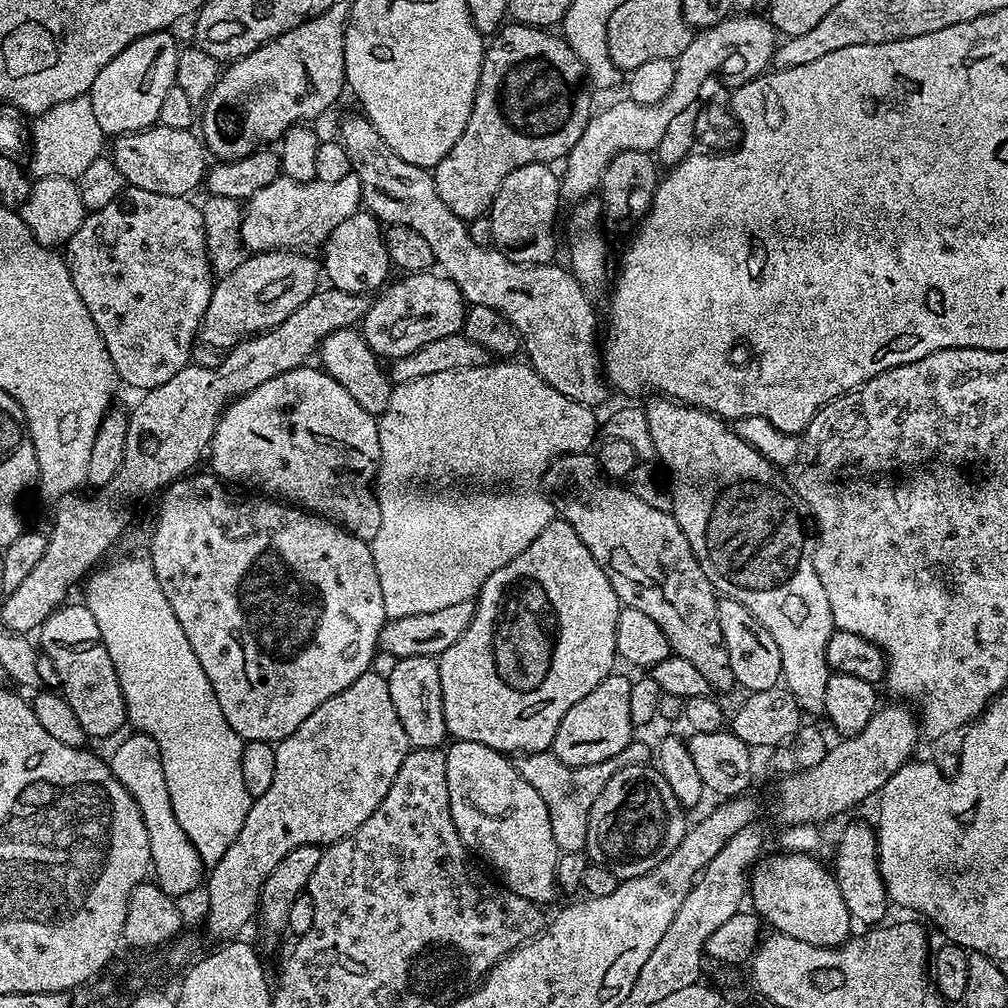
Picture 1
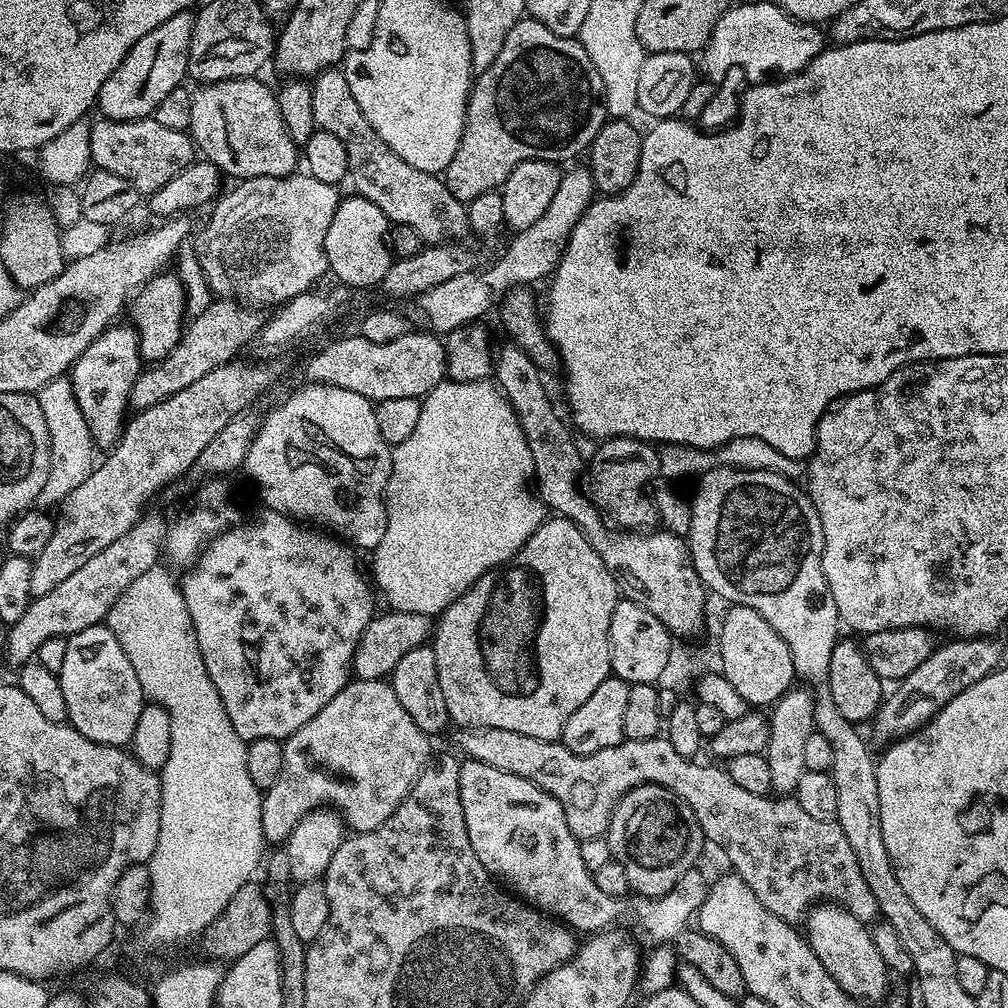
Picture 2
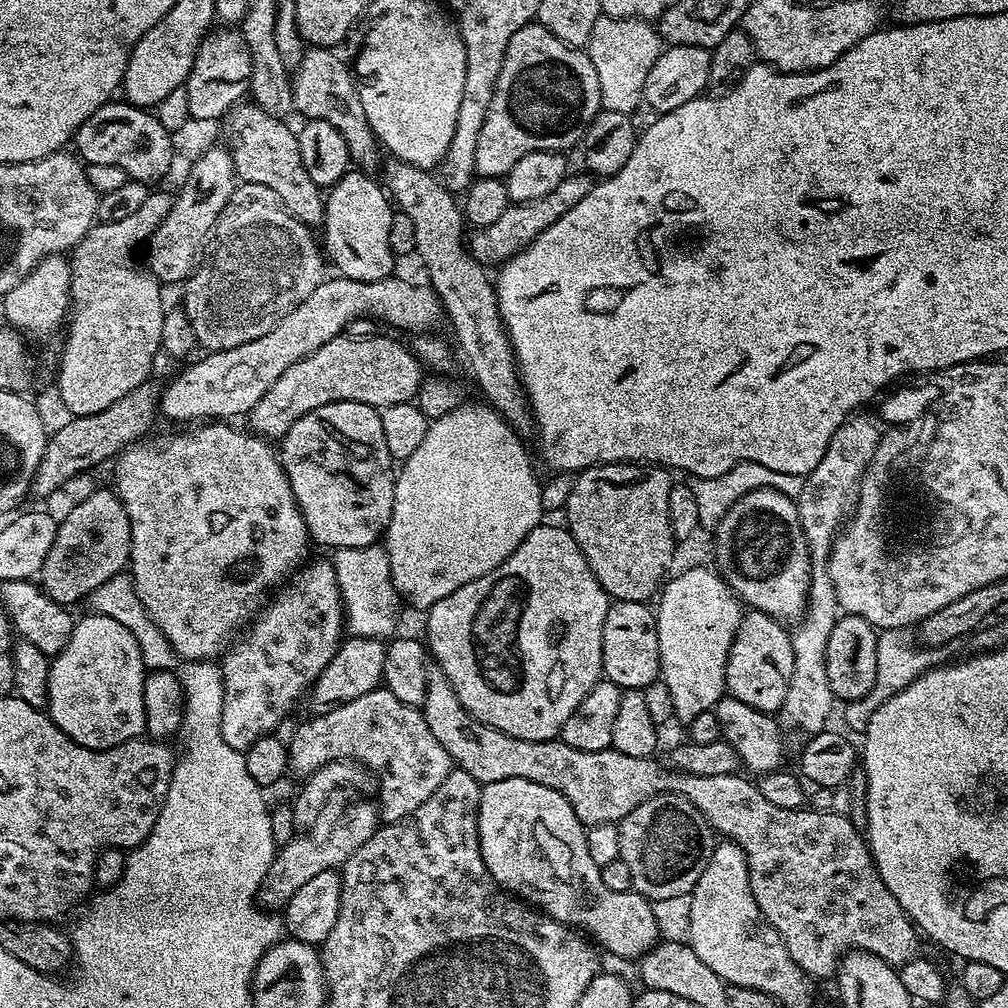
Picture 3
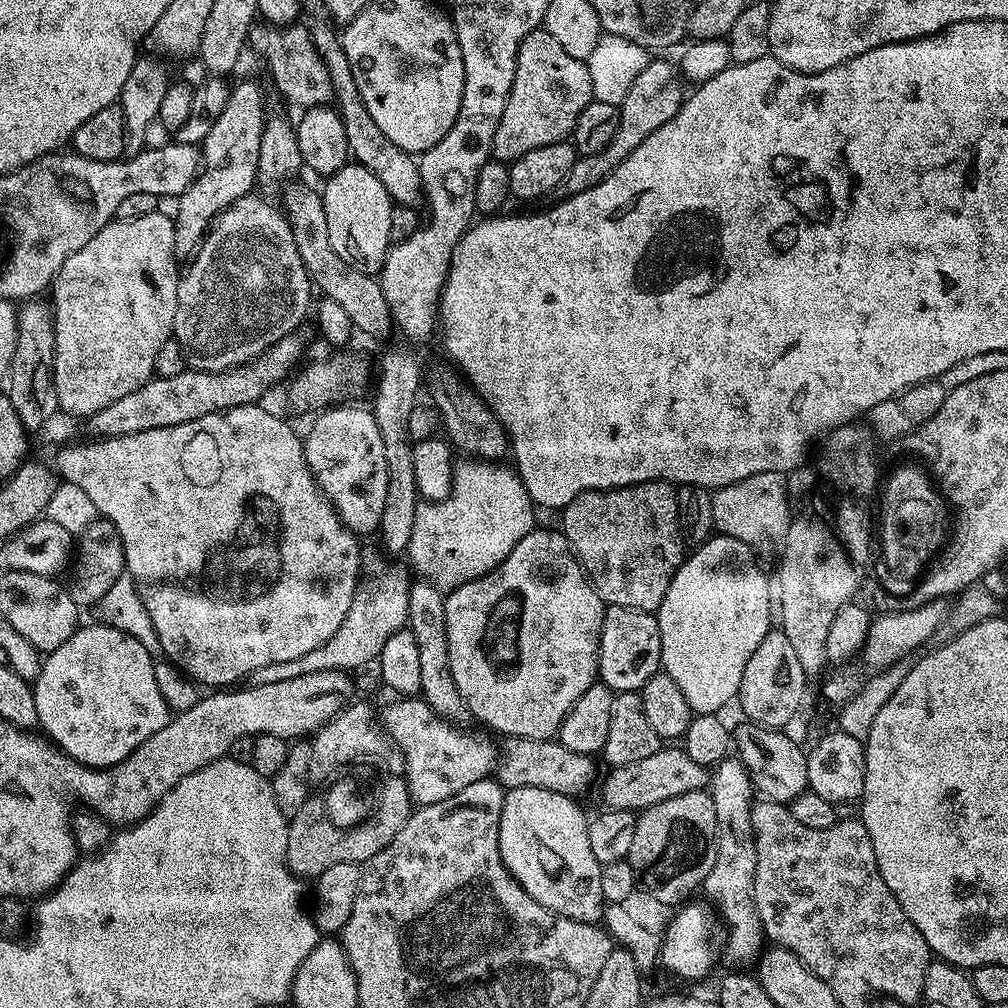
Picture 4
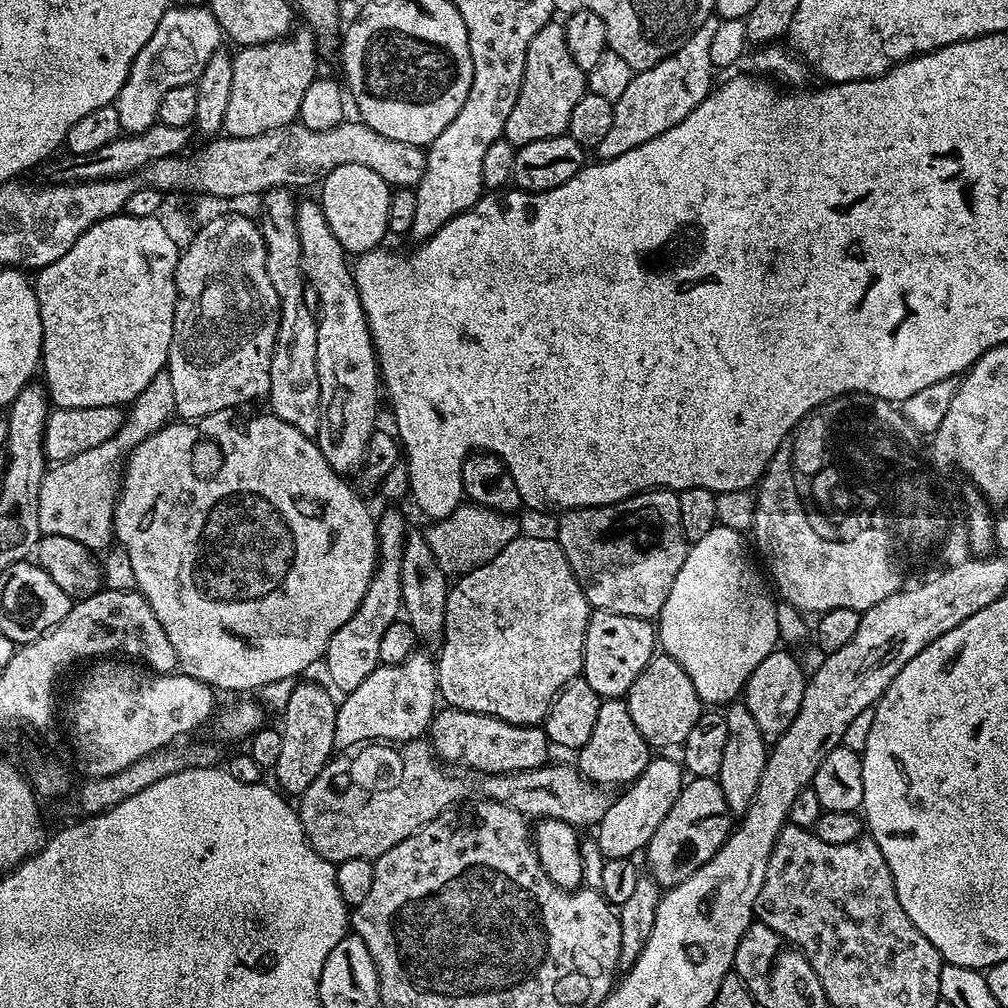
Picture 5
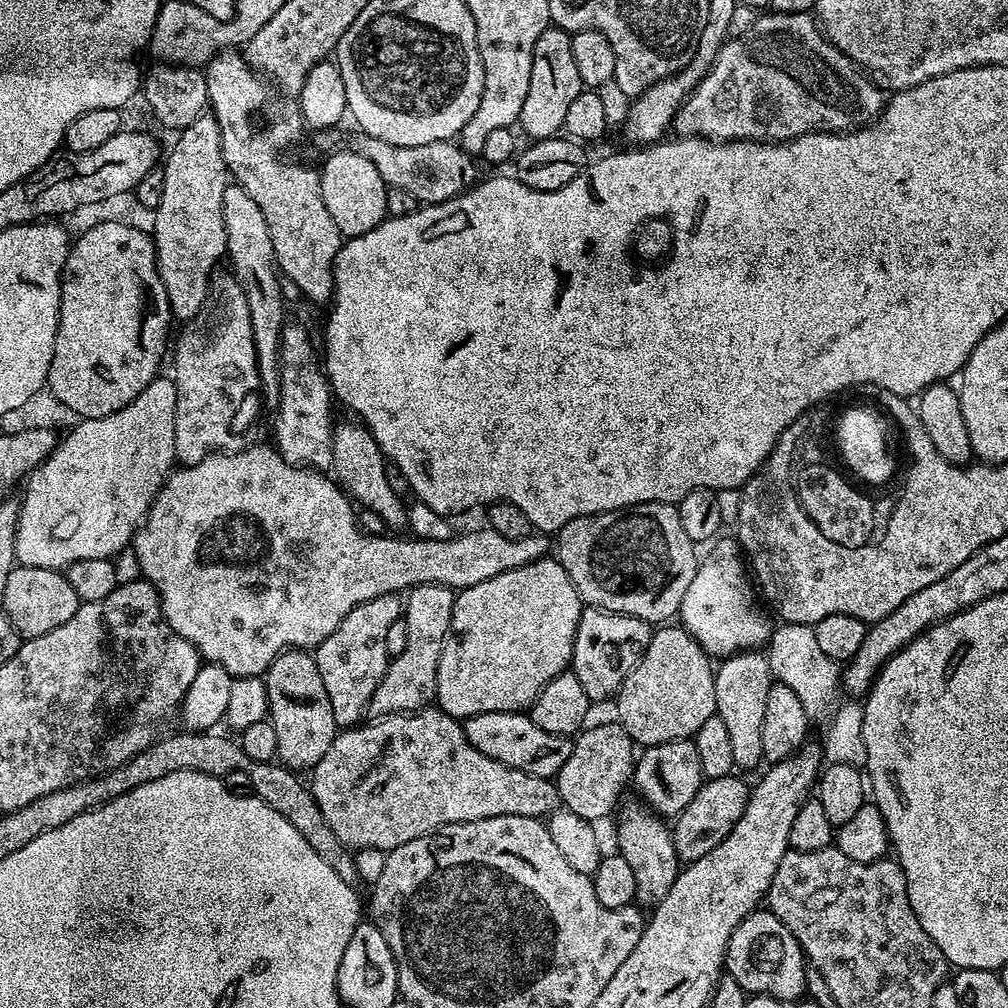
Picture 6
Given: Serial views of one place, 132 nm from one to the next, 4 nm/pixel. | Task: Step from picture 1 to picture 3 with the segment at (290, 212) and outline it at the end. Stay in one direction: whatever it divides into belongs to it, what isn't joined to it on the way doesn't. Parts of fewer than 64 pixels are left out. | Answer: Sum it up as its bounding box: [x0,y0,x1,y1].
[182,183,326,353]

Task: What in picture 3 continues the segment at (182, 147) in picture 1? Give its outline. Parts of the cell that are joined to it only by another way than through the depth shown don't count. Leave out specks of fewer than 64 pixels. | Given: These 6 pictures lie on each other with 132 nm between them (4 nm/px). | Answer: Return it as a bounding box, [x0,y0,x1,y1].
[74,102,173,182]

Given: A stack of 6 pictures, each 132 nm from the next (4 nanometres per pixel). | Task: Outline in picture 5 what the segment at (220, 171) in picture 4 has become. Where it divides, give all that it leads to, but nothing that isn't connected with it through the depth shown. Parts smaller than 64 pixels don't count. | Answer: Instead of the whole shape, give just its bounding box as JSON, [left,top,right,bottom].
[223,26,318,138]

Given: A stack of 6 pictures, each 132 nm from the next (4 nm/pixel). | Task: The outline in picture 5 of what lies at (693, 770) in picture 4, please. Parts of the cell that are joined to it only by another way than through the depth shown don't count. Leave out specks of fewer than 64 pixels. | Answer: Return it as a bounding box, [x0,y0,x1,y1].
[480,762,613,830]

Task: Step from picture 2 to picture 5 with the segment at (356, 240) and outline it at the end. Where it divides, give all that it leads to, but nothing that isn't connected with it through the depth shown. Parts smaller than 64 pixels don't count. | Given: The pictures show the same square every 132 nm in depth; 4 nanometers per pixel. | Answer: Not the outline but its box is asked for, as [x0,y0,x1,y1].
[319,165,390,254]

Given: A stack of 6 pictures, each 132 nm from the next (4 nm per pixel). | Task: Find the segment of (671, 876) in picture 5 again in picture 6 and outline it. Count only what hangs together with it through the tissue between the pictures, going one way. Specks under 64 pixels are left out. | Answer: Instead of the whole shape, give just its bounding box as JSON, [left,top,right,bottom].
[671,774,750,862]

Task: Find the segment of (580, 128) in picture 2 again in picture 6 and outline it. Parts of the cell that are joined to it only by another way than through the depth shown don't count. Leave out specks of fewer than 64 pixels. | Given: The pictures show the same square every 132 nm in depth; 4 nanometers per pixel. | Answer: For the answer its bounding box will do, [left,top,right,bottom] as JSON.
[519,26,582,142]

